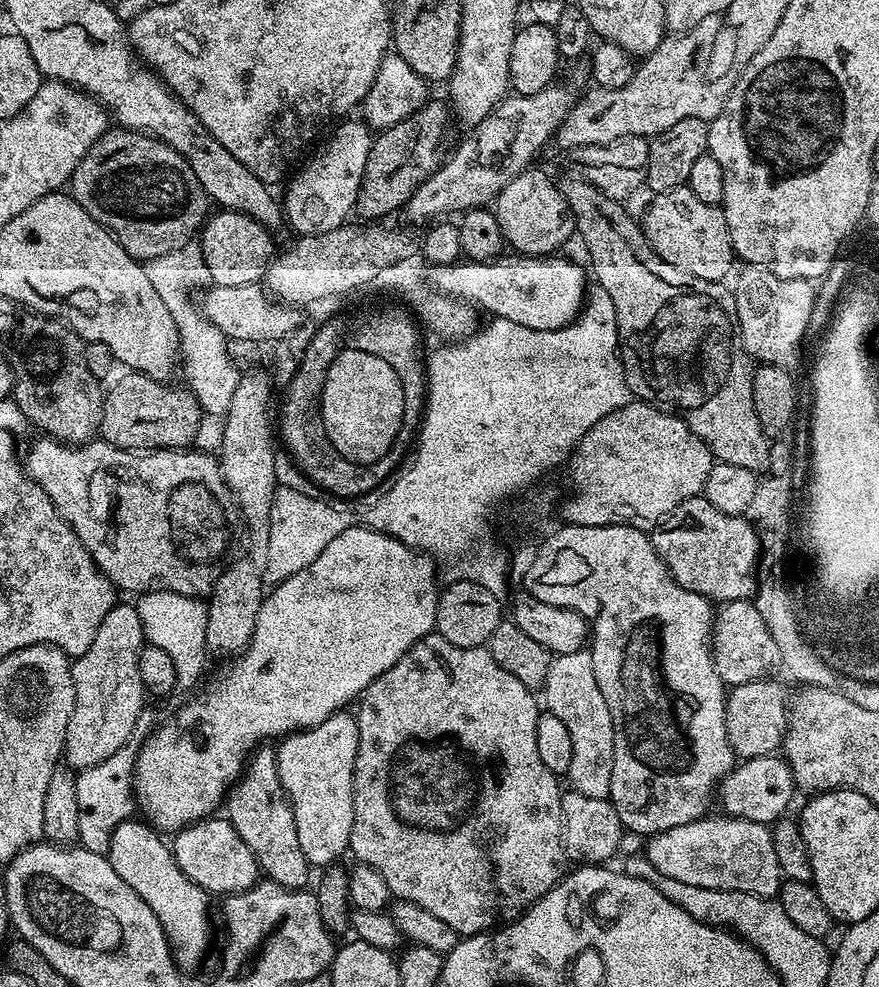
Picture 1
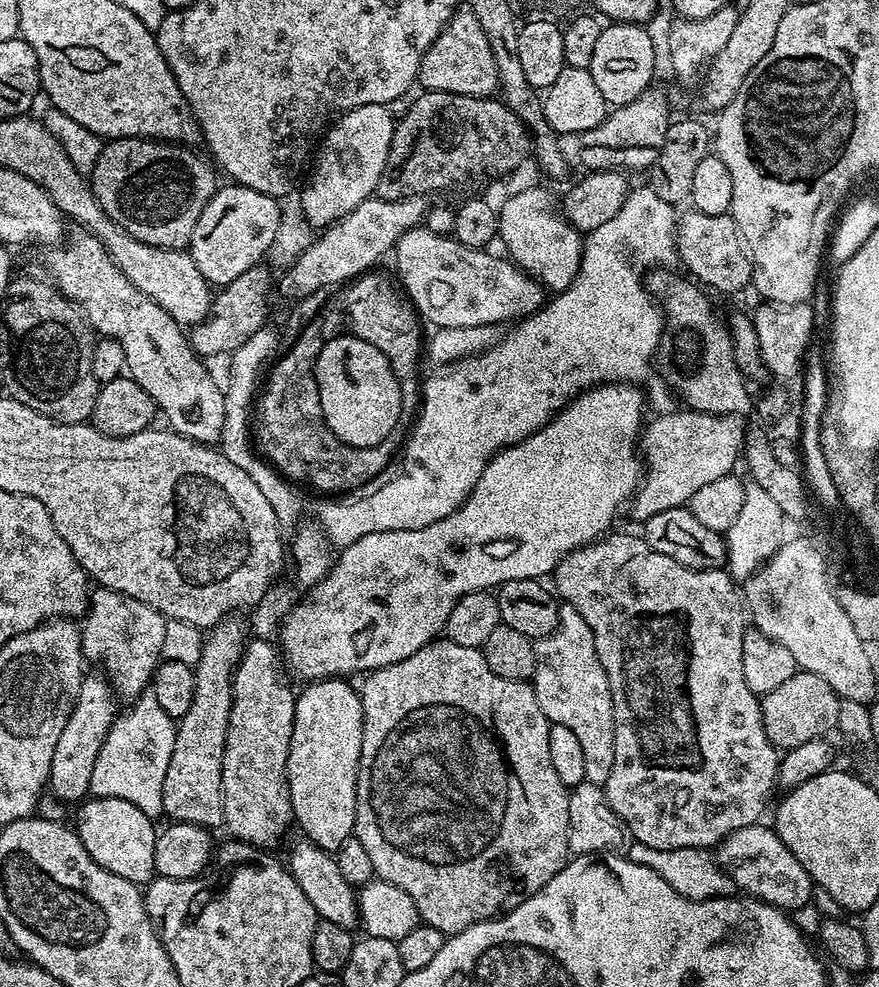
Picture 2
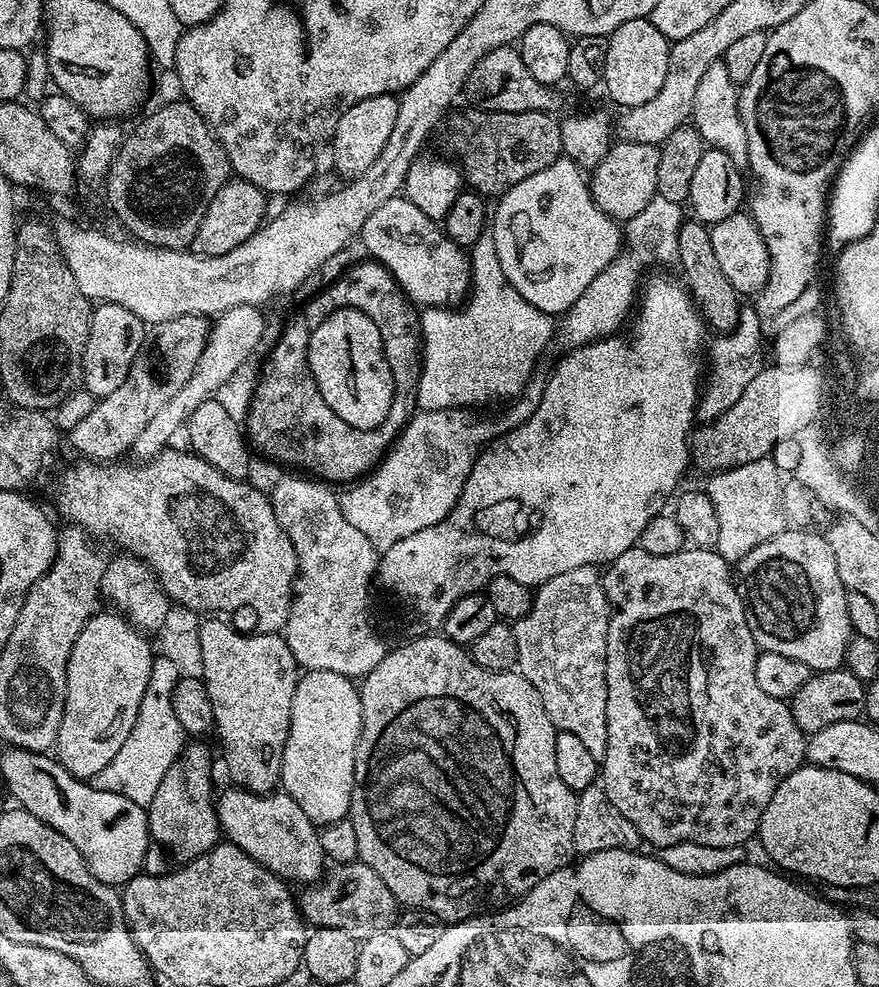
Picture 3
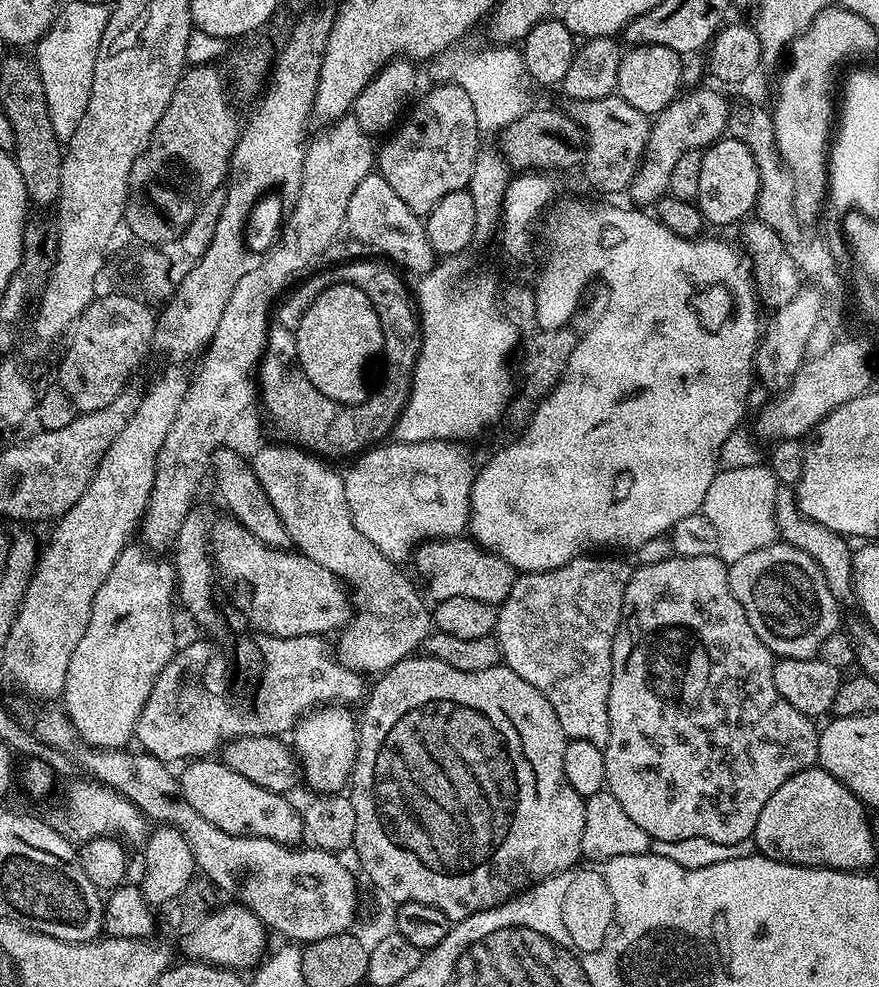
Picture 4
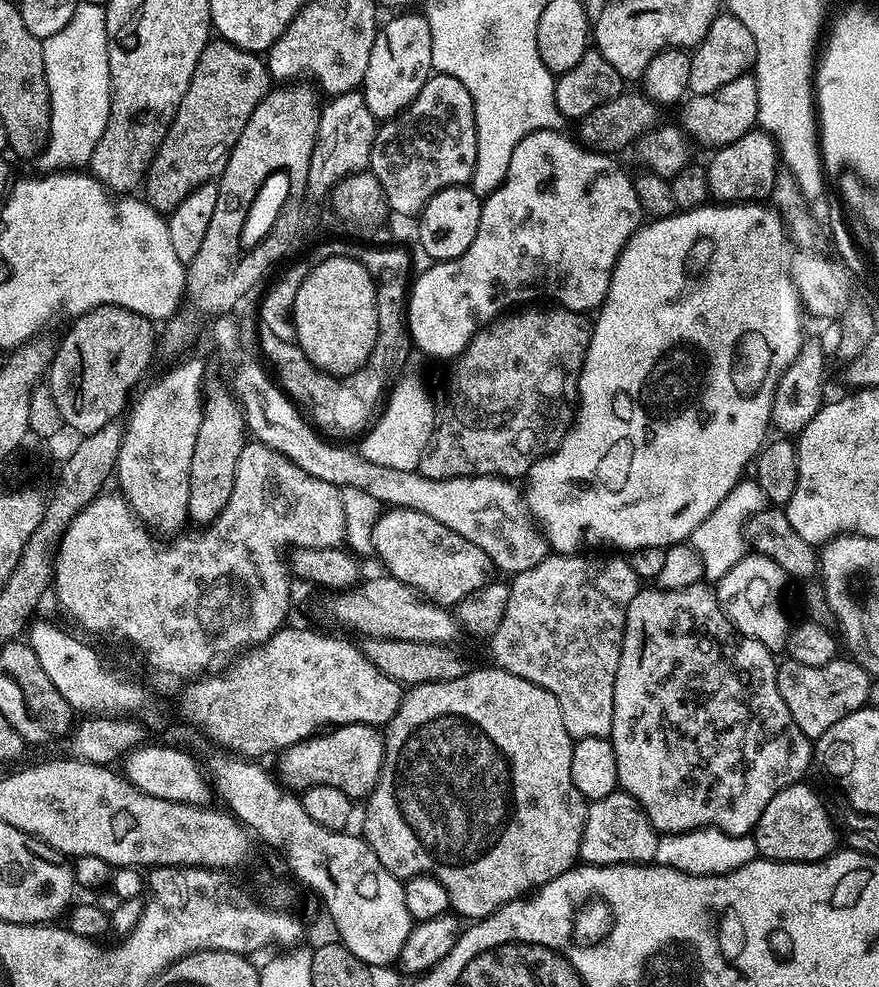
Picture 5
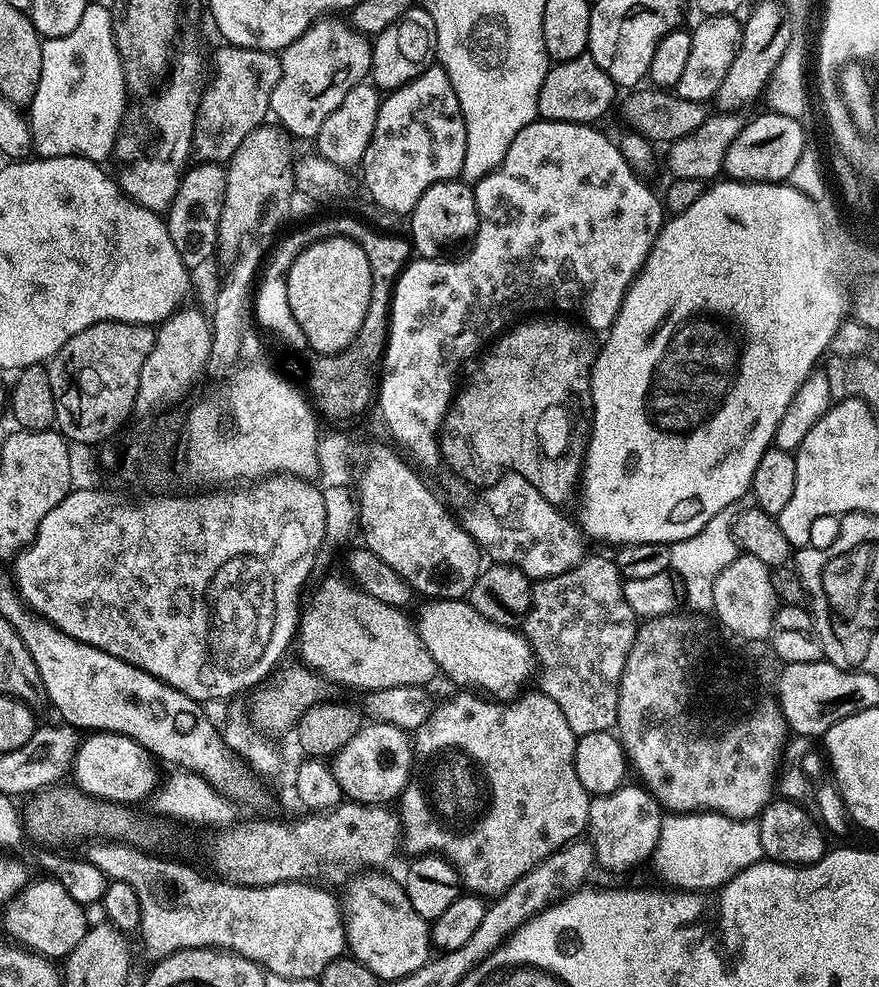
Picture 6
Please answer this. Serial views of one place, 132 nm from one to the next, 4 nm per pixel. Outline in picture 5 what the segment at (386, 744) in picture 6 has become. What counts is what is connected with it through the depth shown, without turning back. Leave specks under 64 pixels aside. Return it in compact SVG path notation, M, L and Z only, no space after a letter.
M337 725L279 753L278 779L286 788L296 792L314 785L335 786L353 800L362 800L377 782L383 756L383 737L373 725Z

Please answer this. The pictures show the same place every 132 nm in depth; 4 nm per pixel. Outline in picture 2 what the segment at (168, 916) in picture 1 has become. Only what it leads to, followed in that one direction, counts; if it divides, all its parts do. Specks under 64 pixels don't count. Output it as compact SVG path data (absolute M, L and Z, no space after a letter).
M98 796L88 798L79 805L80 813L76 816L75 831L82 846L110 874L126 878L131 884L147 886L157 875L154 864L154 846L158 828L154 820L138 808L134 802L125 798Z

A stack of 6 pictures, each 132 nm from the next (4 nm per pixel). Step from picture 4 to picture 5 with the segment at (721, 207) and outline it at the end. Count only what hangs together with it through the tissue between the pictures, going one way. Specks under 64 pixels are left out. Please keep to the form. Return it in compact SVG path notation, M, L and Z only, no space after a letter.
M761 130L742 134L734 142L715 149L712 161L707 161L708 195L720 204L764 202L771 197L778 171L778 153L775 141Z

